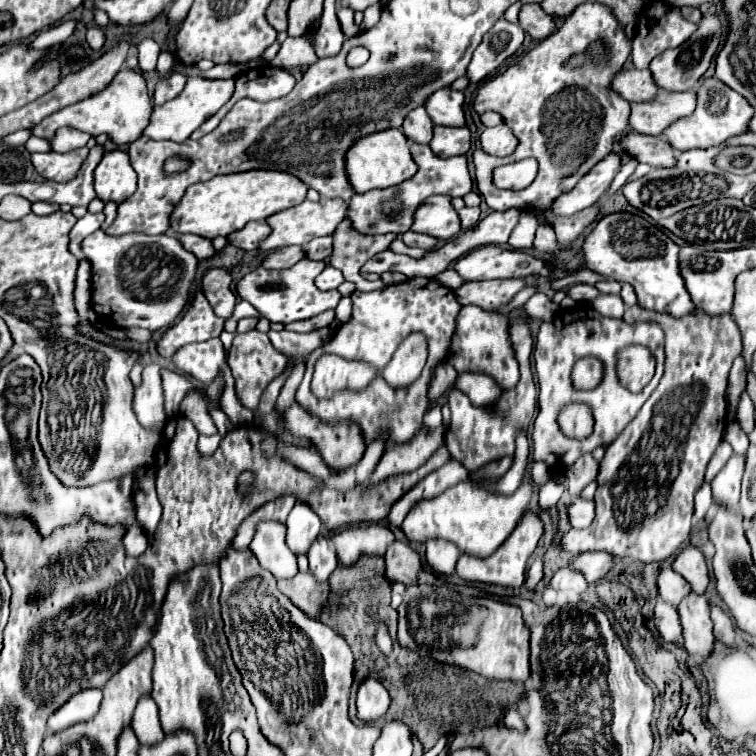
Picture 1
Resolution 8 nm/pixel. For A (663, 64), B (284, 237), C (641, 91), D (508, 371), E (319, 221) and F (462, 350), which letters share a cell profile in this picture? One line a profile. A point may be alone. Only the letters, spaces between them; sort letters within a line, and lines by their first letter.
A
B E
C
D F

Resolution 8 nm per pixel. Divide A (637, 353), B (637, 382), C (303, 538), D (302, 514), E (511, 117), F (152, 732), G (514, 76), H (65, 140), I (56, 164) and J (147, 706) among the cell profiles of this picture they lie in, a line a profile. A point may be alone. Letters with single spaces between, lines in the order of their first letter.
A B
C D
E G
F J
H
I

